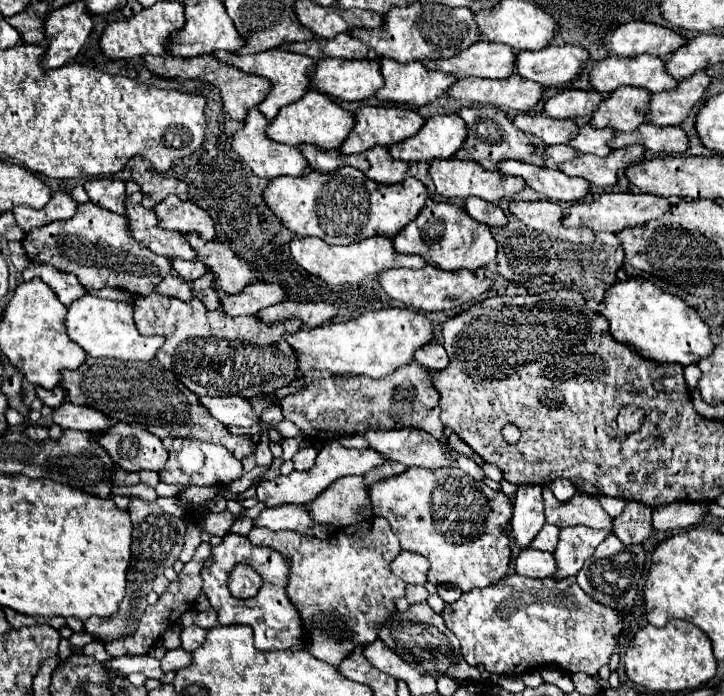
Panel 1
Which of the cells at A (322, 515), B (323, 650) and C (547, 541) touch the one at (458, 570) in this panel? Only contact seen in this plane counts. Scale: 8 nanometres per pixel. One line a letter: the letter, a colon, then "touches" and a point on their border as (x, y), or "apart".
A: touches (369, 500)
B: touches (390, 527)
C: apart

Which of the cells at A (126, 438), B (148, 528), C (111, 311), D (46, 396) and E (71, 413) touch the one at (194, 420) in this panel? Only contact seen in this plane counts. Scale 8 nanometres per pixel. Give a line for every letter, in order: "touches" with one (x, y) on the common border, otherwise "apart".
A: touches (130, 424)
B: apart
C: touches (121, 359)
D: touches (64, 391)
E: touches (92, 407)

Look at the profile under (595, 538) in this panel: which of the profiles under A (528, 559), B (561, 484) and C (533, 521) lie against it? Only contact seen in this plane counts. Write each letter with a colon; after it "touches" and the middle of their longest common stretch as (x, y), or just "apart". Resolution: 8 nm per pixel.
A: touches (556, 564)
B: apart
C: apart

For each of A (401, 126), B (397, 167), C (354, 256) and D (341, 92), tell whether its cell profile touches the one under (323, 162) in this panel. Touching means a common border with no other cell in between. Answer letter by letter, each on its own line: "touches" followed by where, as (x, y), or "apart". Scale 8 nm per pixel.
A: touches (349, 154)
B: touches (368, 161)
C: apart
D: apart

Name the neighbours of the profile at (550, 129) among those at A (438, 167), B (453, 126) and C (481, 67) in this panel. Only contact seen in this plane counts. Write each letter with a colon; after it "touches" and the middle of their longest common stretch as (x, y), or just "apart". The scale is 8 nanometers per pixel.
A: apart
B: apart
C: apart

